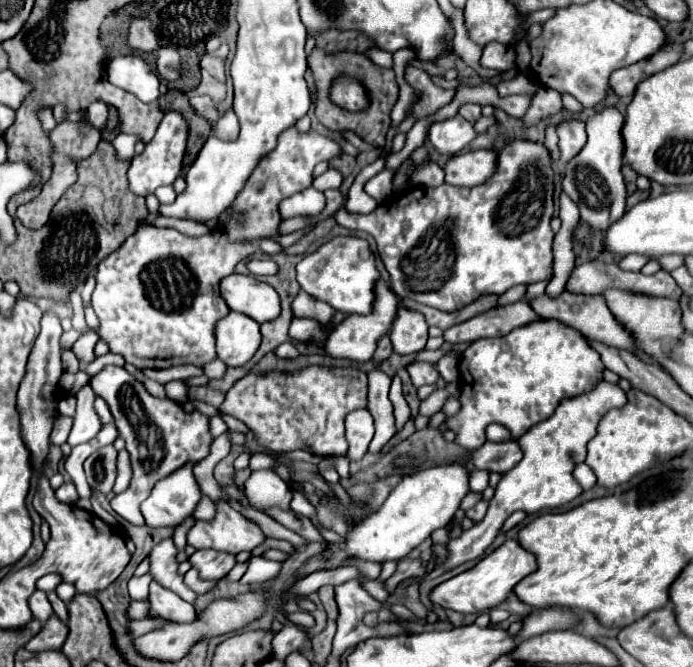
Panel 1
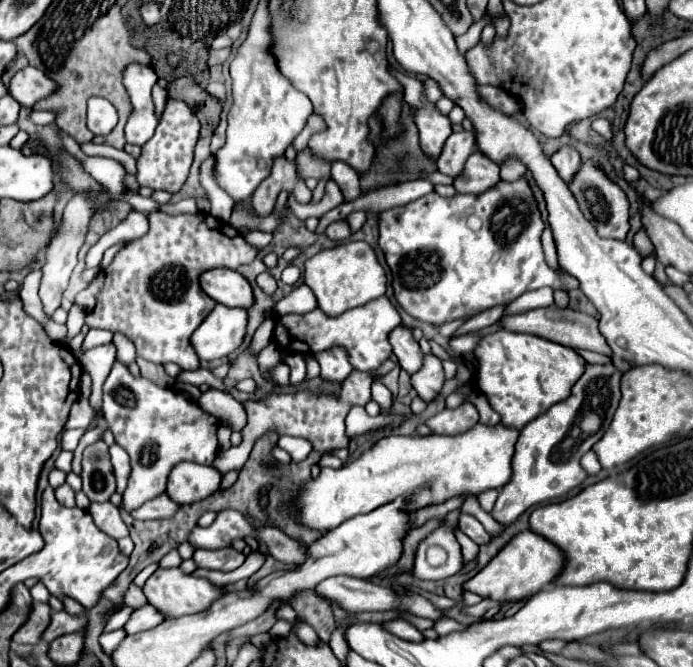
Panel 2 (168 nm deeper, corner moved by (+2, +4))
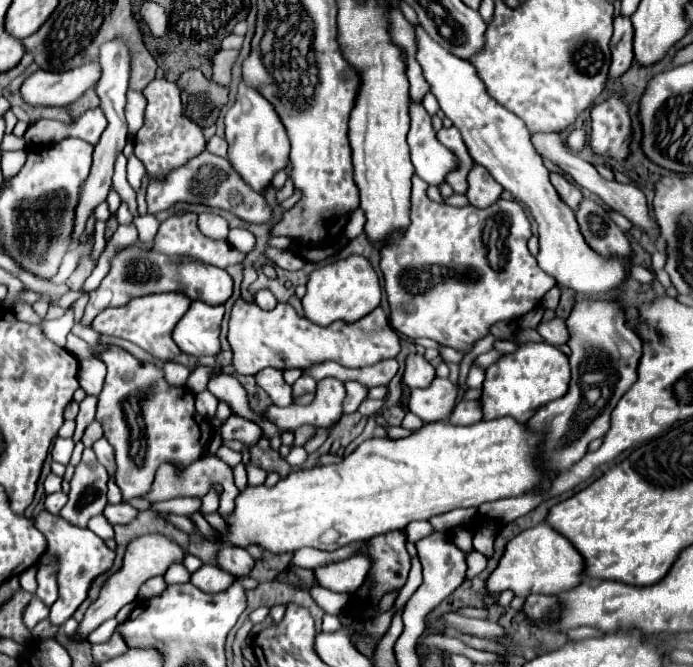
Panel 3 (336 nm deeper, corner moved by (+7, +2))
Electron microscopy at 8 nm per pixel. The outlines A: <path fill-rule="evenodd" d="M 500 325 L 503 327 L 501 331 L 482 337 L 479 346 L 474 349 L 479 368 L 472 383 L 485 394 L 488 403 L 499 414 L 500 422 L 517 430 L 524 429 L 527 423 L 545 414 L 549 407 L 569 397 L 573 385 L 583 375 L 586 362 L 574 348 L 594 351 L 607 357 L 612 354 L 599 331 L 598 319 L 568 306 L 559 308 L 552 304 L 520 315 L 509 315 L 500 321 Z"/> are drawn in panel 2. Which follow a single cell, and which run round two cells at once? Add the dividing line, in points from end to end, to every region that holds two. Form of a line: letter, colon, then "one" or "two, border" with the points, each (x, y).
A: two, border (503, 328), (542, 336), (545, 339), (573, 348)

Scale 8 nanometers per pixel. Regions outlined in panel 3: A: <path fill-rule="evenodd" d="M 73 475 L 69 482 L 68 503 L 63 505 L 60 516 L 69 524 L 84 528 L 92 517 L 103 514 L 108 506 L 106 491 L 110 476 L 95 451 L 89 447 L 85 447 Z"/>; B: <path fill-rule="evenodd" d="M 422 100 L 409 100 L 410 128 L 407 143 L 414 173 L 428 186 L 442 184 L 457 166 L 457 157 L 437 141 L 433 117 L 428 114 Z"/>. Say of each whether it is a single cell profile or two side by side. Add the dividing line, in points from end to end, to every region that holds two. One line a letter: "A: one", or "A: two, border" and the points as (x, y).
A: one
B: one

